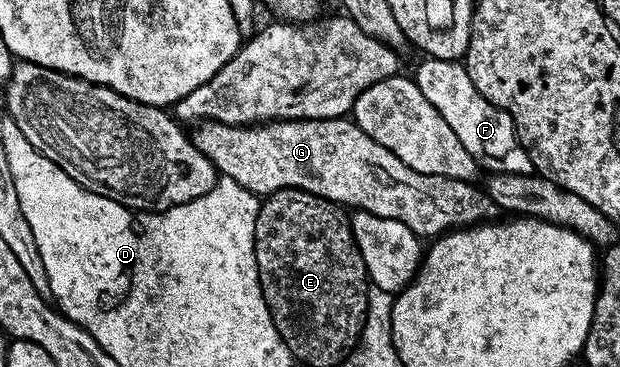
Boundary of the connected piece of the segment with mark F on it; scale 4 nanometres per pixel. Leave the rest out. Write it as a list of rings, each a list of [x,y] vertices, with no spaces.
[[[424,57],[423,63],[413,73],[413,80],[421,88],[425,100],[441,112],[445,124],[453,128],[457,140],[465,144],[465,152],[475,158],[484,171],[492,174],[534,174],[535,165],[529,152],[519,142],[515,120],[509,112],[495,106],[473,84],[462,61]]]

